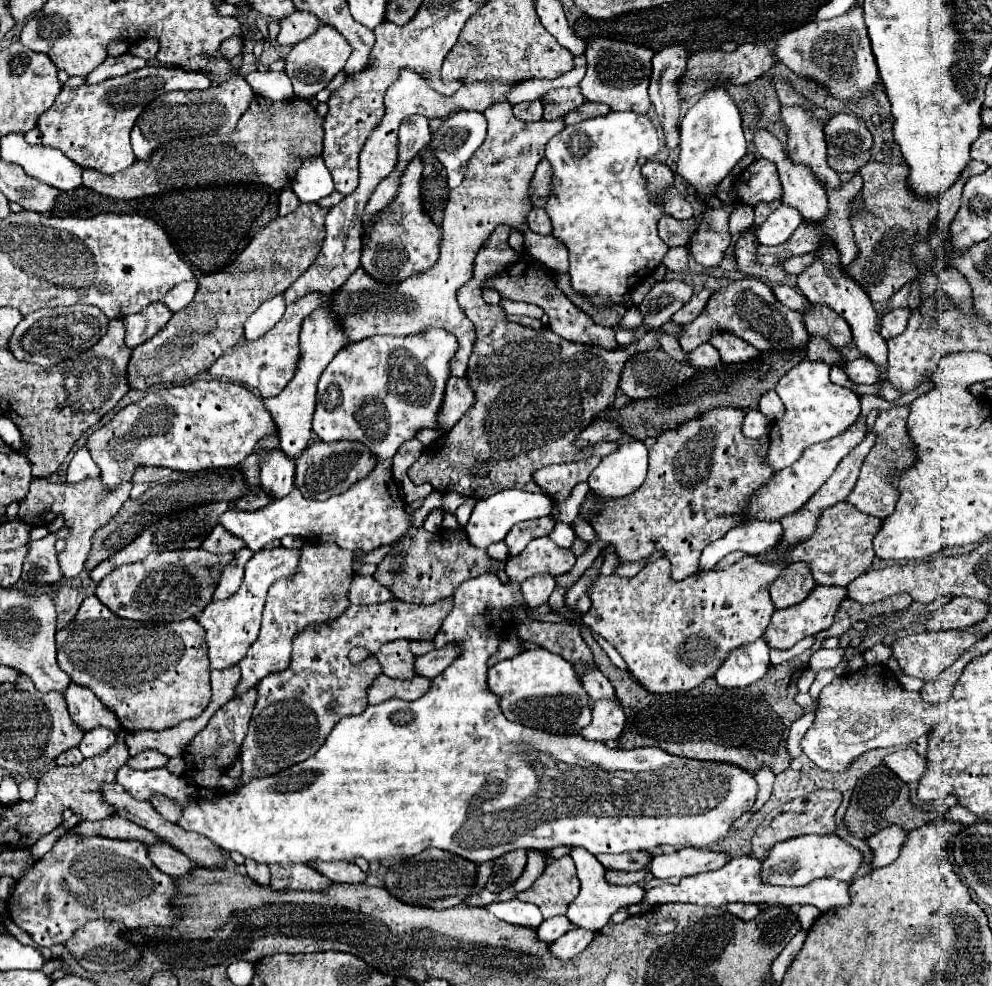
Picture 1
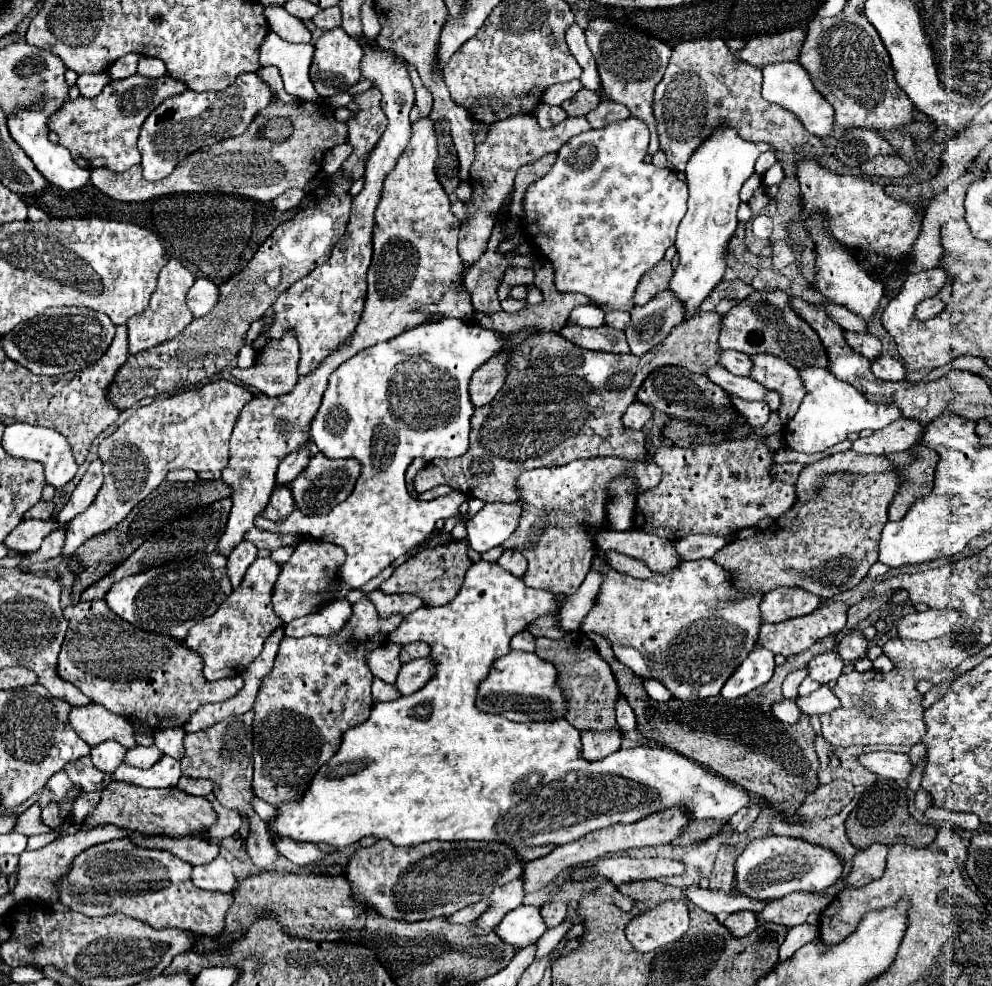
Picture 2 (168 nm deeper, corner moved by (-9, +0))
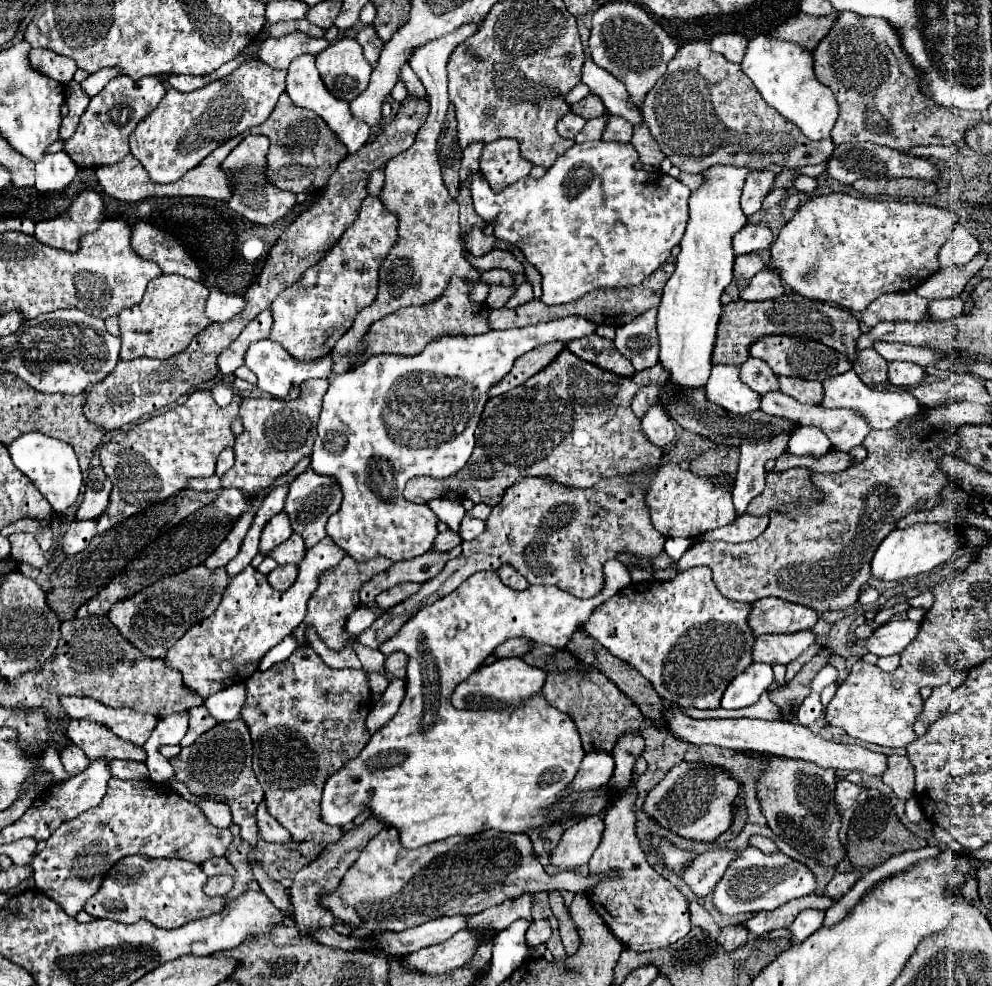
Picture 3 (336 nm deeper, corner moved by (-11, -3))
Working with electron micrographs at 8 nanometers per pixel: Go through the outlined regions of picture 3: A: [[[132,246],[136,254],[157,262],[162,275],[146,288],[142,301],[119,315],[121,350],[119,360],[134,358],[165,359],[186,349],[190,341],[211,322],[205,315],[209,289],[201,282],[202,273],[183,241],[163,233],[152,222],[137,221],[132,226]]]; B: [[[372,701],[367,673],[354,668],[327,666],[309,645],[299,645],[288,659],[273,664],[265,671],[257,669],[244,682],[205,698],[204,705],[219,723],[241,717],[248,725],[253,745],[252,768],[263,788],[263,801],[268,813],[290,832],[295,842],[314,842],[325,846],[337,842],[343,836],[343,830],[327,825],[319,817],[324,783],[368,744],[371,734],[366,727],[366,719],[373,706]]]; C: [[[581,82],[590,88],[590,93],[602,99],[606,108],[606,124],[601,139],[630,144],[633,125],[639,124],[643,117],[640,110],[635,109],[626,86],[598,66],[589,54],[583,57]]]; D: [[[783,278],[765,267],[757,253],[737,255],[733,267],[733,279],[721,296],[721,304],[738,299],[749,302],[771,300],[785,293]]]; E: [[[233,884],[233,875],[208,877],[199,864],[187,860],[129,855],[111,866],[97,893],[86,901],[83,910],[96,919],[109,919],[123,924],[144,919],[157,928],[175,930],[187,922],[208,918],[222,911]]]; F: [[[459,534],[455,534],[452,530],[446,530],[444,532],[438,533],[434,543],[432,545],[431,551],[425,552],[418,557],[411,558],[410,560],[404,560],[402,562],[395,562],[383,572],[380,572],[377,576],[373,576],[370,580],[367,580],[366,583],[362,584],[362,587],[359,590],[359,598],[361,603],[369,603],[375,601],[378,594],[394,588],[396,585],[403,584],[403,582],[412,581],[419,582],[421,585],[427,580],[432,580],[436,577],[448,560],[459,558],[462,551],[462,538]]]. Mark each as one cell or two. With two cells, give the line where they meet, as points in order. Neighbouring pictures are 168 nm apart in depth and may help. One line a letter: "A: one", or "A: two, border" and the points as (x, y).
A: two, border (163, 273), (177, 273), (200, 281)
B: two, border (243, 682), (245, 698), (239, 712), (240, 716)
C: two, border (607, 113), (622, 115), (632, 125)
D: two, border (765, 267), (740, 292), (740, 298)
E: two, border (208, 877), (202, 889), (208, 895), (223, 895), (226, 897)
F: two, border (460, 545), (458, 544), (446, 551), (431, 551)

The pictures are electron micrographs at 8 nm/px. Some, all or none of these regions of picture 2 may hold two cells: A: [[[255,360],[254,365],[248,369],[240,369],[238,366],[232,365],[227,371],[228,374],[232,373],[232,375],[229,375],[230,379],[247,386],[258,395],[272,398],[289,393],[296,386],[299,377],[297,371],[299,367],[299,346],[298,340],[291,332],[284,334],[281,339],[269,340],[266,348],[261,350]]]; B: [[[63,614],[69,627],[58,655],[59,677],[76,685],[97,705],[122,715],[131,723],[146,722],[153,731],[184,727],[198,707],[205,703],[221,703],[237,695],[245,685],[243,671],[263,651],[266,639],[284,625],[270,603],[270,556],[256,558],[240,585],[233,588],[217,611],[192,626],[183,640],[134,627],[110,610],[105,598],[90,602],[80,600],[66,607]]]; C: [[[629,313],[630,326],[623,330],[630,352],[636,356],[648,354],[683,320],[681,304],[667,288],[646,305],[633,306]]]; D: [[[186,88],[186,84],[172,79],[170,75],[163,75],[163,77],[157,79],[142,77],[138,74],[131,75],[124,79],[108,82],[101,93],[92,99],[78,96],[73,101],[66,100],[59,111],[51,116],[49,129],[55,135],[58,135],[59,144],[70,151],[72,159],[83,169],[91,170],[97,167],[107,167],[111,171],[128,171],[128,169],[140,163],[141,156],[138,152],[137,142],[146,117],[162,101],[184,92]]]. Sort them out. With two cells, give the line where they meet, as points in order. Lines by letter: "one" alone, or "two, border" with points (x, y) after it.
A: one
B: two, border (183, 640), (183, 643), (201, 659), (201, 674), (208, 680), (241, 675)
C: one
D: one

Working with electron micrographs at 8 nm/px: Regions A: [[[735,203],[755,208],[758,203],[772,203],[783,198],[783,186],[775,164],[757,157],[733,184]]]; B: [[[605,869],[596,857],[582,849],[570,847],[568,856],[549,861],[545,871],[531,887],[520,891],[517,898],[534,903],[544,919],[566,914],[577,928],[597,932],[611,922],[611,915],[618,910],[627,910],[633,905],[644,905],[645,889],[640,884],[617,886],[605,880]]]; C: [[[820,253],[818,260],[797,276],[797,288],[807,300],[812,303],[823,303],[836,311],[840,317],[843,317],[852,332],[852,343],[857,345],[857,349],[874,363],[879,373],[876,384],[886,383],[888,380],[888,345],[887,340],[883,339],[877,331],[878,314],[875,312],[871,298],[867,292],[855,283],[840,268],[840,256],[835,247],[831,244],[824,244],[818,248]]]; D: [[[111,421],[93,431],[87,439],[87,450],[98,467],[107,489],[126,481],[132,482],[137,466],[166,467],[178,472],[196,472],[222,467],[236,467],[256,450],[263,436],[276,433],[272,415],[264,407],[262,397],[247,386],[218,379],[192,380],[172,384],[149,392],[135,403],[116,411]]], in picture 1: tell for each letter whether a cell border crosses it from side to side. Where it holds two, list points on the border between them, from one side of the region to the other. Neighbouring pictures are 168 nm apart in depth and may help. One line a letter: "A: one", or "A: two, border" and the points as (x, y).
A: one
B: two, border (568, 856), (572, 858), (575, 865), (579, 890), (568, 905), (566, 914)
C: one
D: one

